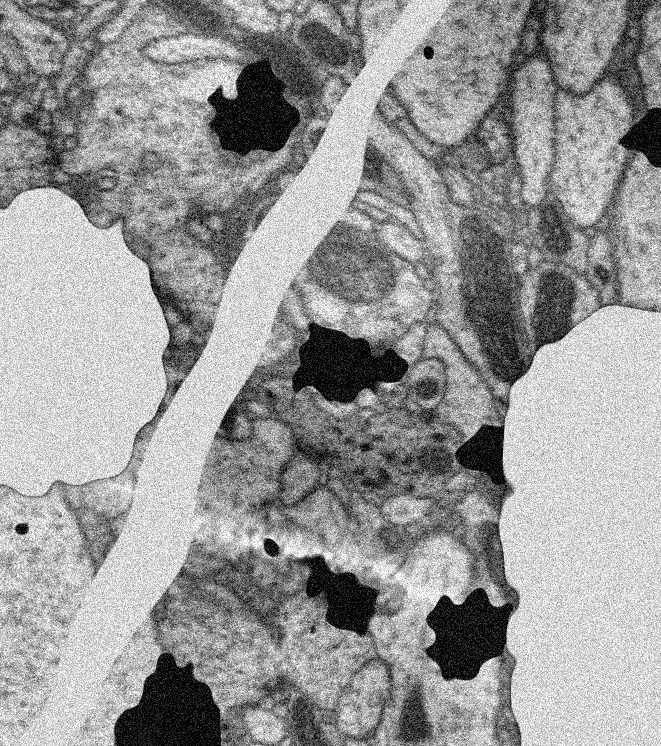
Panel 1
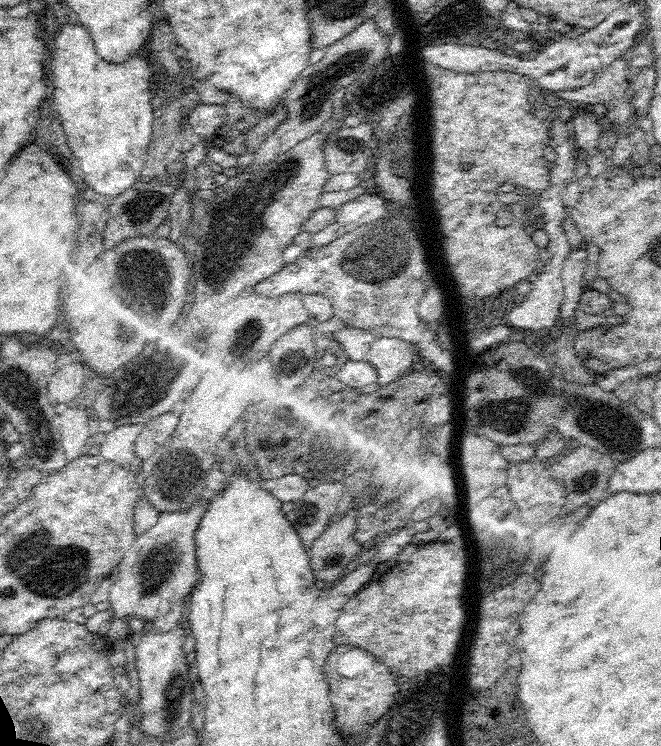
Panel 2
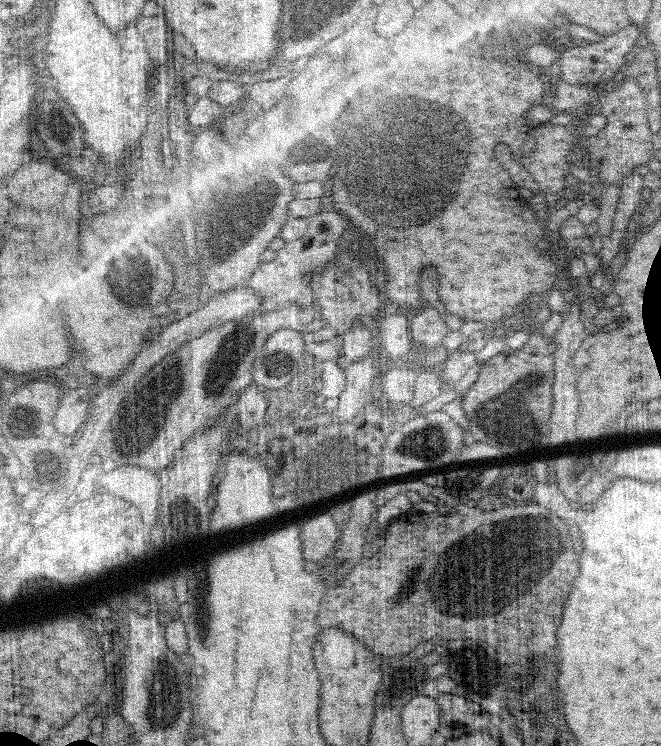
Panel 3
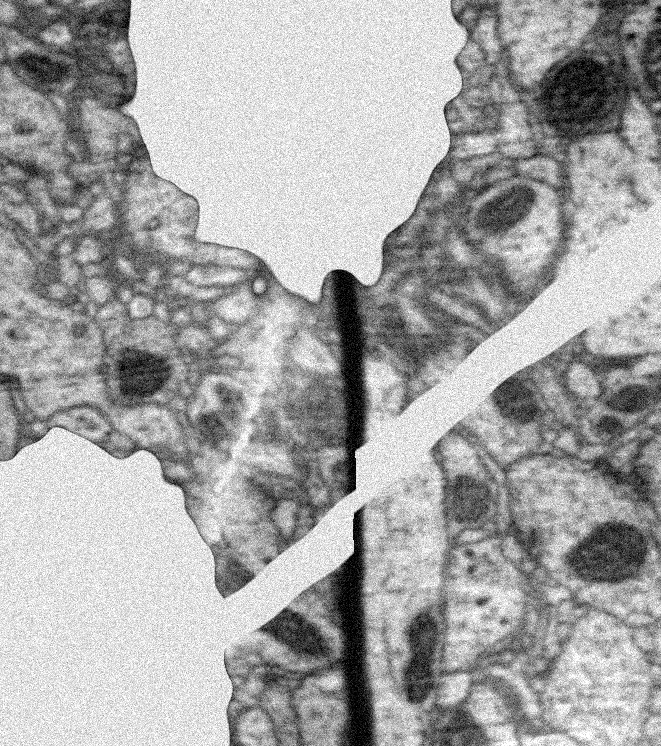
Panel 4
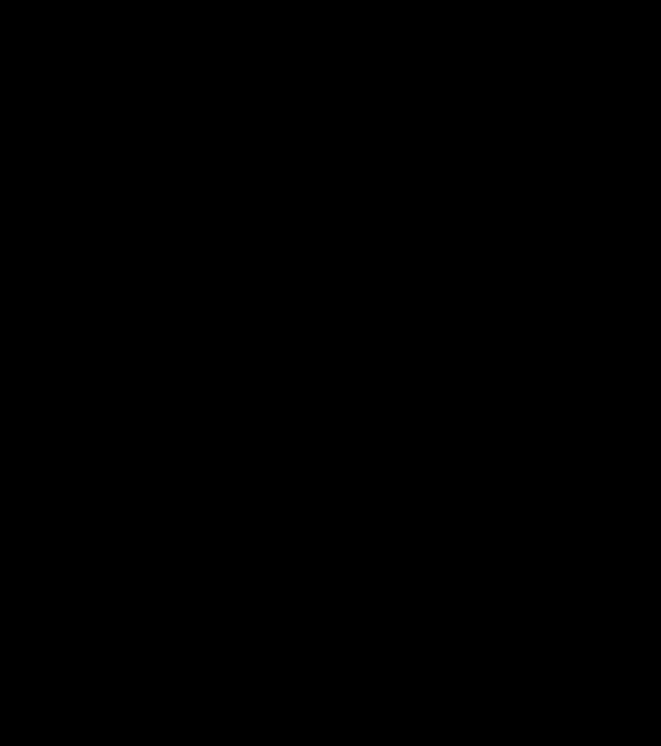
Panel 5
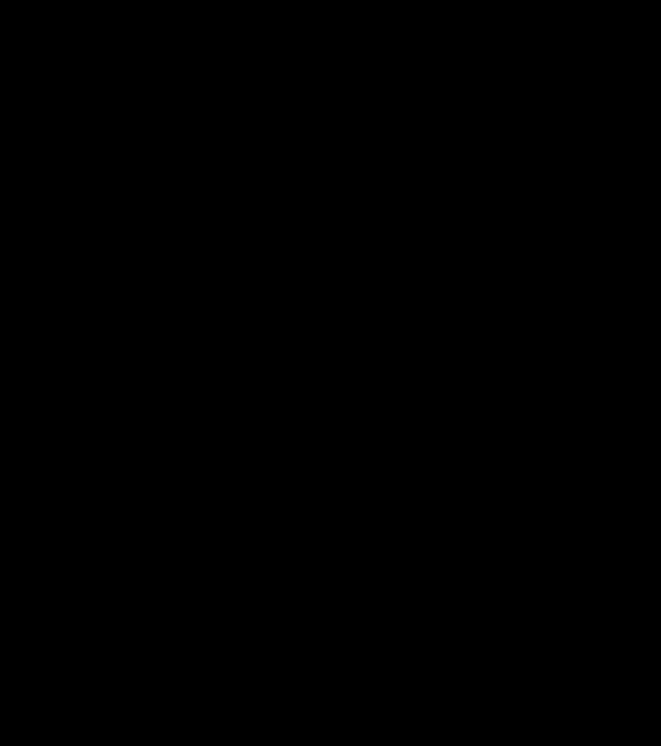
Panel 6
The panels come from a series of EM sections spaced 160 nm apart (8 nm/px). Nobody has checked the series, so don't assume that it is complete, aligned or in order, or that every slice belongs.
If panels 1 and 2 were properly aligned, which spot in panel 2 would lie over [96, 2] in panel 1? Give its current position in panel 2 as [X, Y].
[516, 22]

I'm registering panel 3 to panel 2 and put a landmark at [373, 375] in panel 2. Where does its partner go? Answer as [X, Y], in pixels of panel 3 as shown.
[339, 389]

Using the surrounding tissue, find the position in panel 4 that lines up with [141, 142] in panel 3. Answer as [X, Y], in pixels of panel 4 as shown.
[508, 112]

